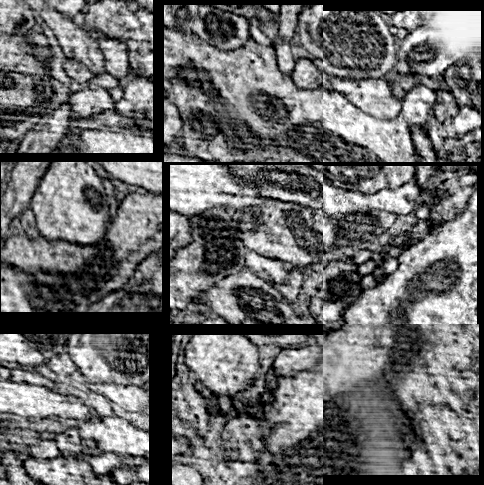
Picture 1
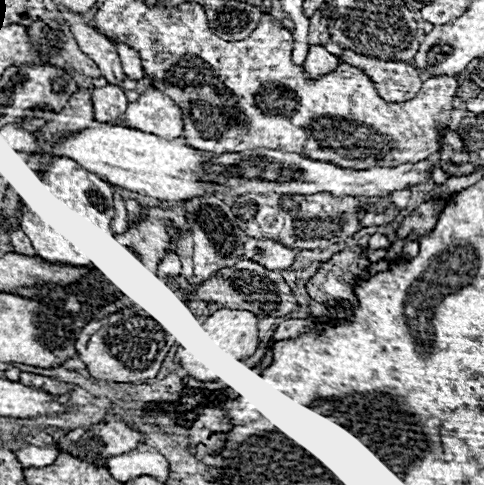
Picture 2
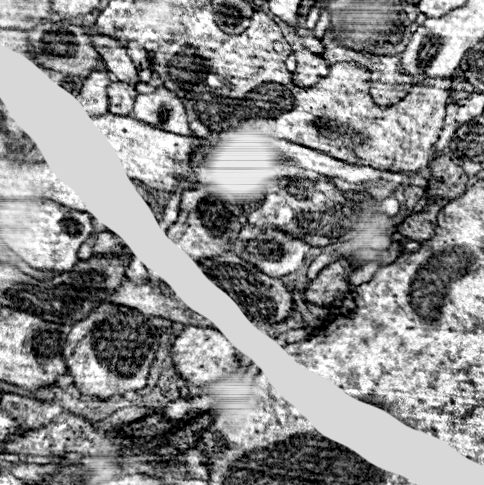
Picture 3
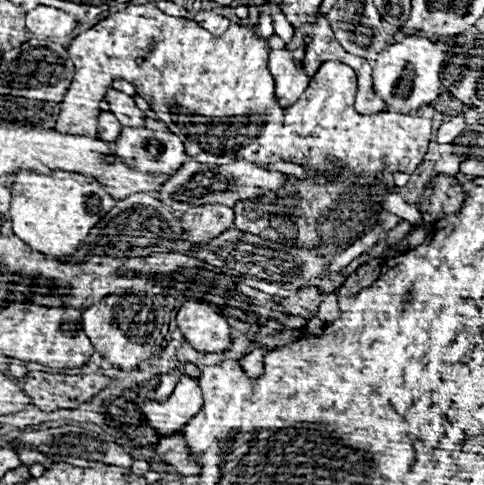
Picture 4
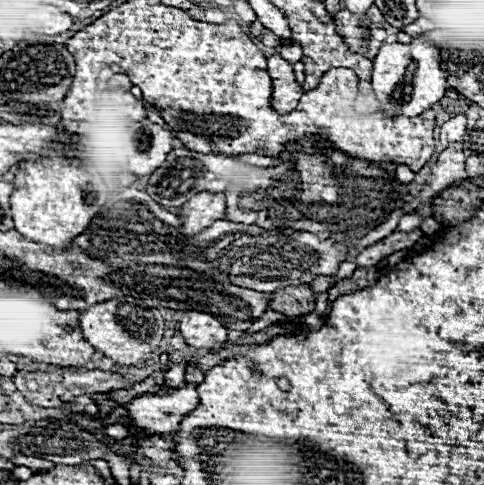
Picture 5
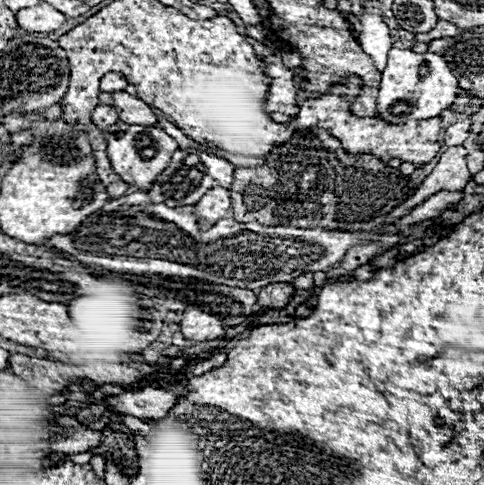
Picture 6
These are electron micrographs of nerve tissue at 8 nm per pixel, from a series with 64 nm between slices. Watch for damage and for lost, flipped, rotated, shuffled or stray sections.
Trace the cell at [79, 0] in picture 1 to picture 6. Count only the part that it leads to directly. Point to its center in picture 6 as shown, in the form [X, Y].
[42, 18]

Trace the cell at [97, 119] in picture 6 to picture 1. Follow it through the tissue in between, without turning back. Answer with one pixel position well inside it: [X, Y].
[86, 102]

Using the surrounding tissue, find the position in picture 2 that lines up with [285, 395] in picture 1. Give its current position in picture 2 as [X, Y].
[285, 368]

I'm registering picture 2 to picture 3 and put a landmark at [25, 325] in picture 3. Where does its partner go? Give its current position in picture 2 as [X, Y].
[37, 319]

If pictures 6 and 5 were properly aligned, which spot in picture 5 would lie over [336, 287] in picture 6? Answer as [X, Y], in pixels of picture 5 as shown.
[348, 293]

